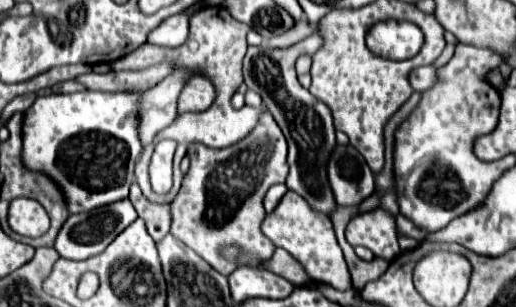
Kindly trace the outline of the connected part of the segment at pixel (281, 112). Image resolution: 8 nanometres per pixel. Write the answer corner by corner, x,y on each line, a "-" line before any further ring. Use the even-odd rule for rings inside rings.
313,33
311,37
287,49
269,49
263,45
249,47
243,59
243,77
247,87
263,97
263,103
271,111
273,119
277,121
289,143
289,177
285,185
299,193
315,211
331,215
337,207
327,177
327,163
337,145
331,109
325,103
319,103
307,89
303,89
295,75
295,59
301,53
315,53
321,45
323,37

